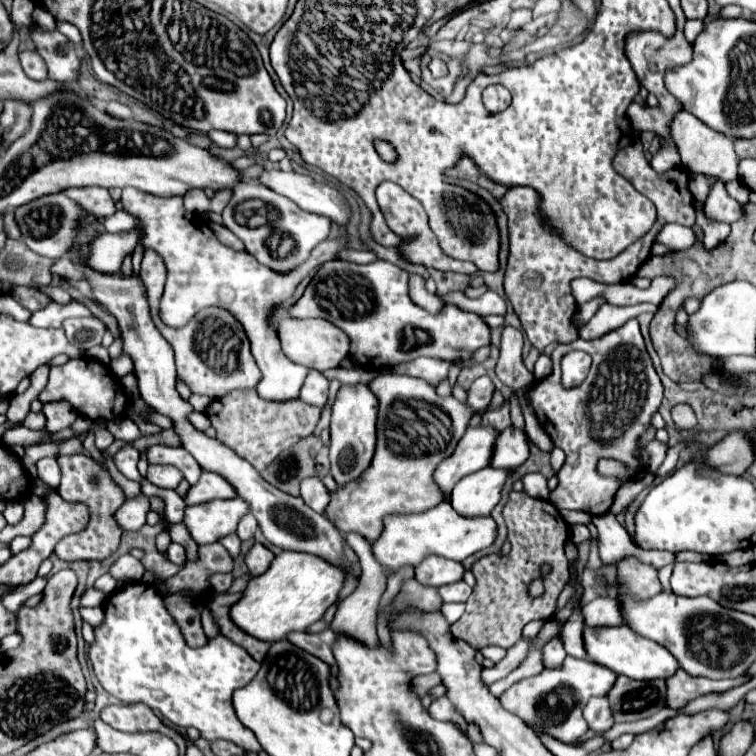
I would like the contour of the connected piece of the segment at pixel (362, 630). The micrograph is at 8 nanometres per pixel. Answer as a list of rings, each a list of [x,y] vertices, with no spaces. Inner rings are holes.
[[[347,535],[347,543],[357,553],[363,573],[361,573],[361,581],[359,581],[357,591],[353,591],[353,595],[345,597],[339,603],[335,619],[331,623],[331,629],[337,635],[349,635],[349,639],[357,639],[359,643],[365,643],[365,647],[375,649],[375,647],[379,647],[379,637],[377,637],[377,631],[375,631],[377,611],[379,611],[379,603],[383,601],[383,593],[385,593],[385,585],[387,585],[387,575],[381,569],[381,565],[373,559],[371,543],[367,539],[363,539],[361,535]]]

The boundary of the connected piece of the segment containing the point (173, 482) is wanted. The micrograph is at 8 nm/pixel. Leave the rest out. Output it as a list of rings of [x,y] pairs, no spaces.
[[[149,465],[147,469],[147,479],[163,489],[175,489],[179,481],[183,479],[181,471],[173,465]]]

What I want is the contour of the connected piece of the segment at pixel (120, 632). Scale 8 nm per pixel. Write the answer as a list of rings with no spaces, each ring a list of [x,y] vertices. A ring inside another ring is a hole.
[[[143,581],[127,583],[127,585],[119,587],[117,591],[113,591],[105,601],[103,611],[105,611],[103,623],[93,629],[95,641],[89,645],[89,659],[91,659],[93,671],[99,679],[99,683],[103,685],[103,689],[107,693],[111,693],[113,697],[117,697],[123,703],[141,701],[141,703],[161,711],[163,717],[167,717],[171,723],[175,723],[179,727],[185,727],[185,729],[195,727],[201,733],[201,739],[205,739],[209,743],[225,739],[225,741],[231,741],[231,743],[243,747],[245,751],[253,751],[253,753],[261,751],[257,737],[253,735],[253,731],[249,731],[237,719],[233,705],[231,705],[233,691],[239,687],[245,687],[259,671],[259,663],[253,661],[245,649],[231,643],[223,635],[217,635],[215,639],[211,639],[205,647],[199,647],[199,649],[189,647],[185,643],[177,623],[165,611],[163,599],[159,597],[157,589]]]

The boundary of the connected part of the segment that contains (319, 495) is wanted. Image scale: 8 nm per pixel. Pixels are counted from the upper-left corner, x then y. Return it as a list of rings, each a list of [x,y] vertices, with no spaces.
[[[309,477],[301,483],[301,497],[317,513],[323,513],[329,503],[329,491],[319,477]]]

